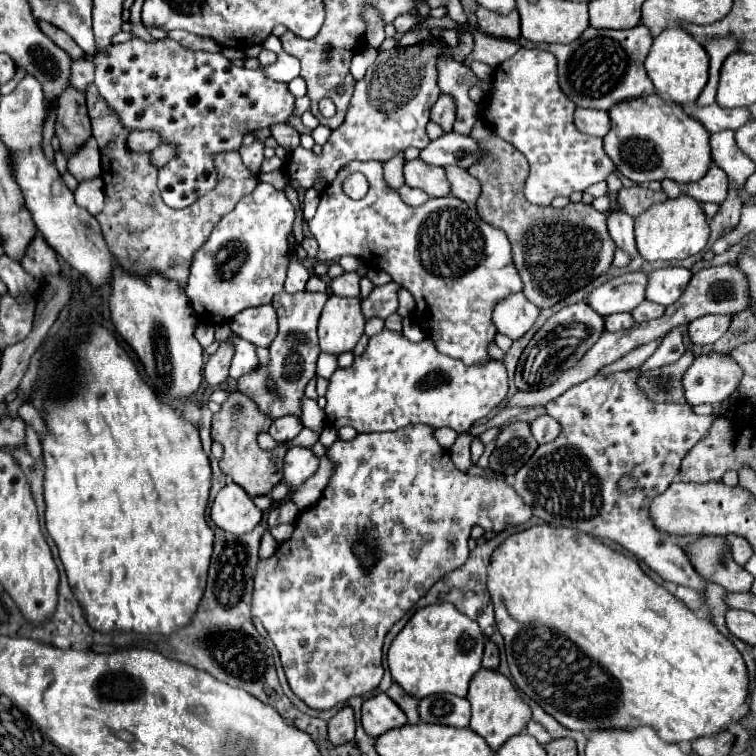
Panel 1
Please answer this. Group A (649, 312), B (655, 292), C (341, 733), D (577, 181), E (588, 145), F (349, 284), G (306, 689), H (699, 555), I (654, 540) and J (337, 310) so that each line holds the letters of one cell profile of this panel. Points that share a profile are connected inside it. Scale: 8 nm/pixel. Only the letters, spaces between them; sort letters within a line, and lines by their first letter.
A
B
C
D E
F
G
H
I
J

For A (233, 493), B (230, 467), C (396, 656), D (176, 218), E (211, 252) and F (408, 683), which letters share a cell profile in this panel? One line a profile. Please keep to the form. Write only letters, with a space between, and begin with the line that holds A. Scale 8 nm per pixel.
A
B
C F
D
E

